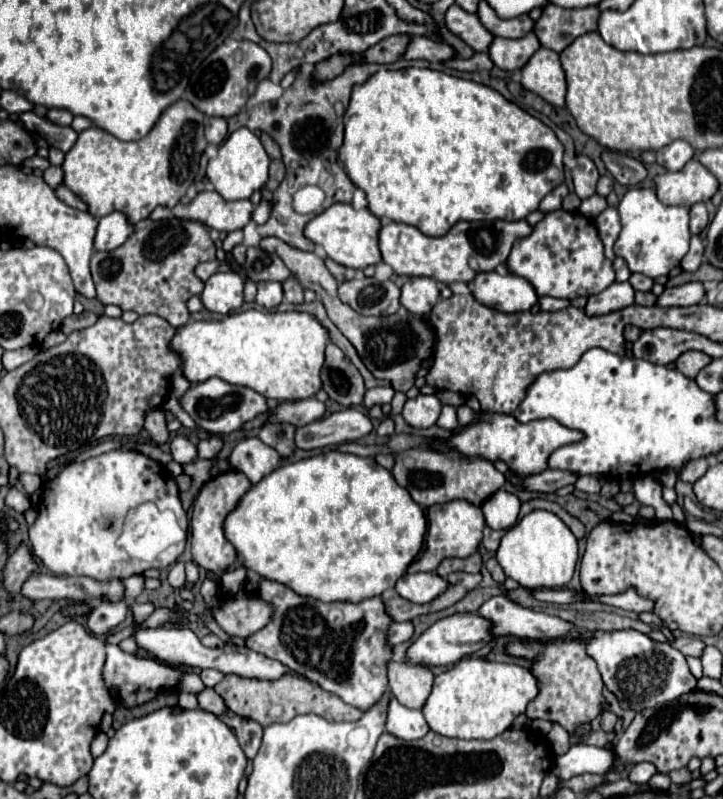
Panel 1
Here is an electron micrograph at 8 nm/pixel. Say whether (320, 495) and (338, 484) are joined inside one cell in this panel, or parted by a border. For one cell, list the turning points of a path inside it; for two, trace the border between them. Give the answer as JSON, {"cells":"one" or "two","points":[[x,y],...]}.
{"cells":"one","points":[[331,491]]}

